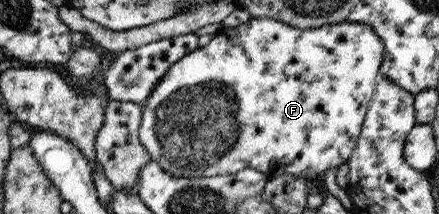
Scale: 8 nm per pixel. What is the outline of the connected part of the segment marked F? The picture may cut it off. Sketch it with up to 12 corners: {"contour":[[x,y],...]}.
{"contour":[[250,17],[167,67],[140,145],[174,177],[348,160],[370,25]]}

